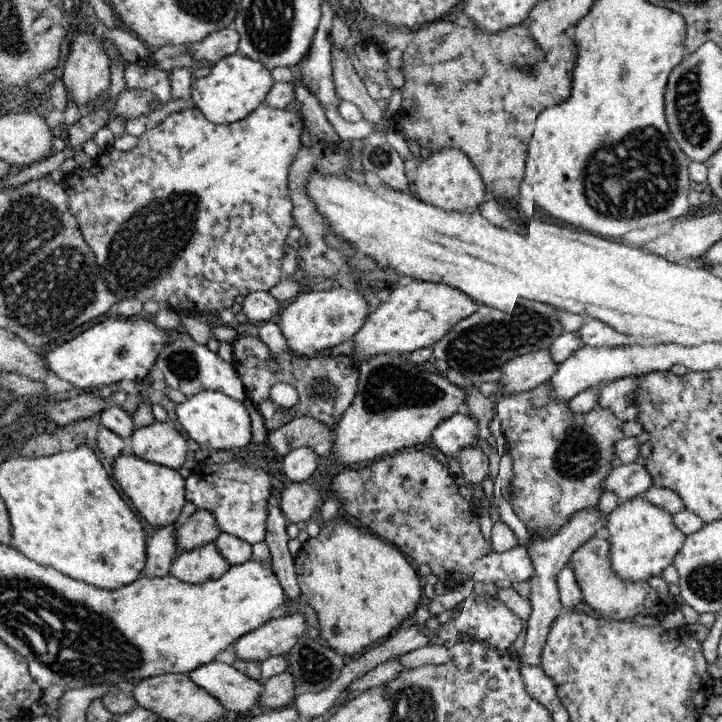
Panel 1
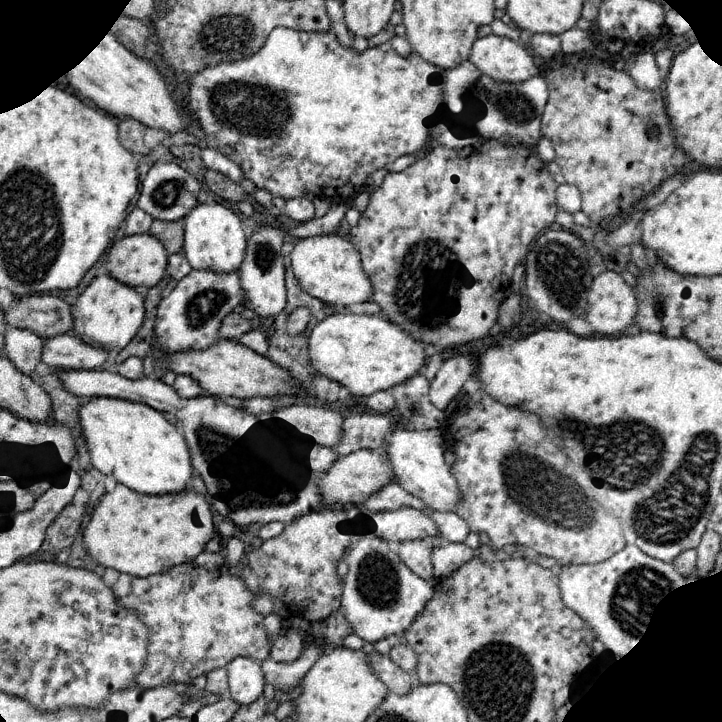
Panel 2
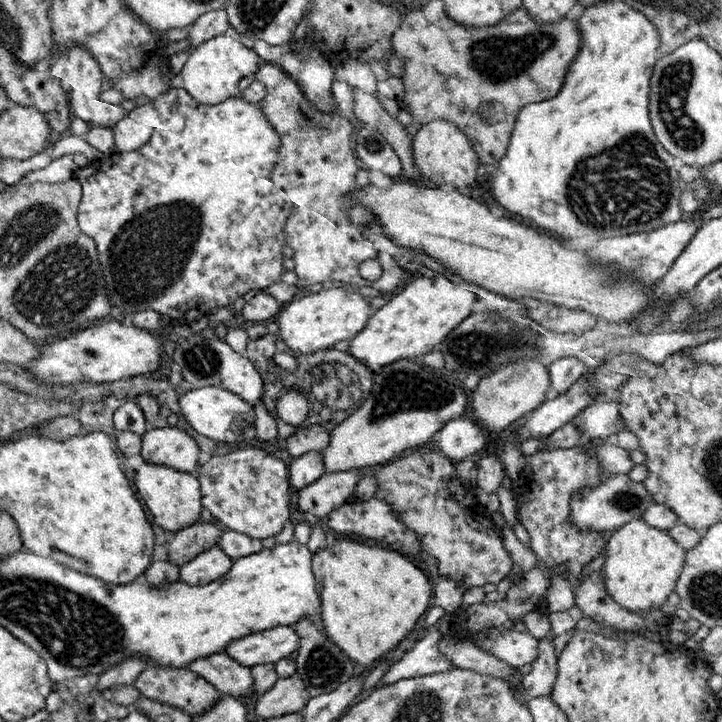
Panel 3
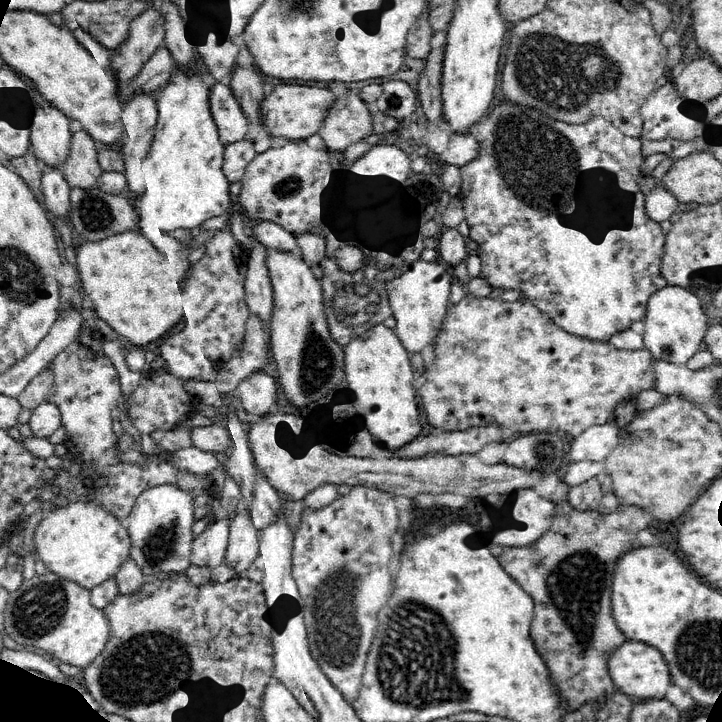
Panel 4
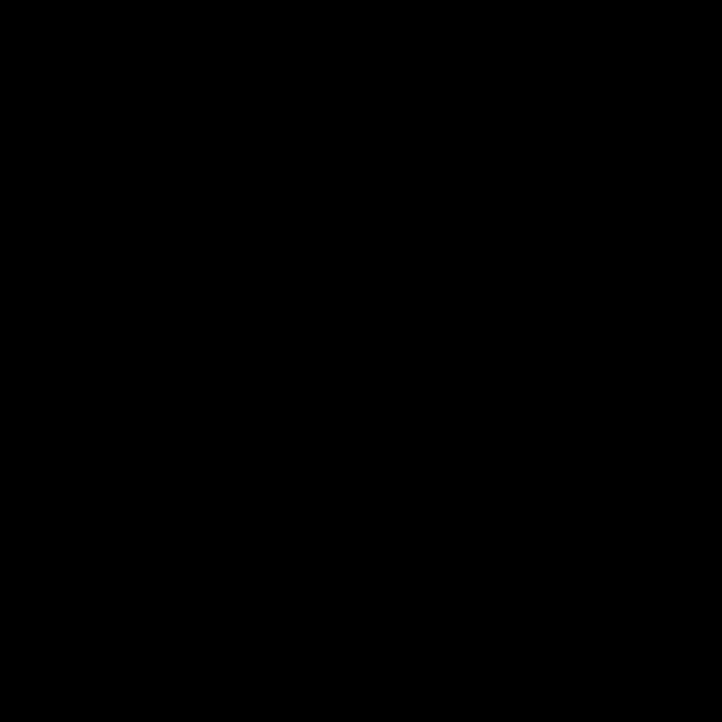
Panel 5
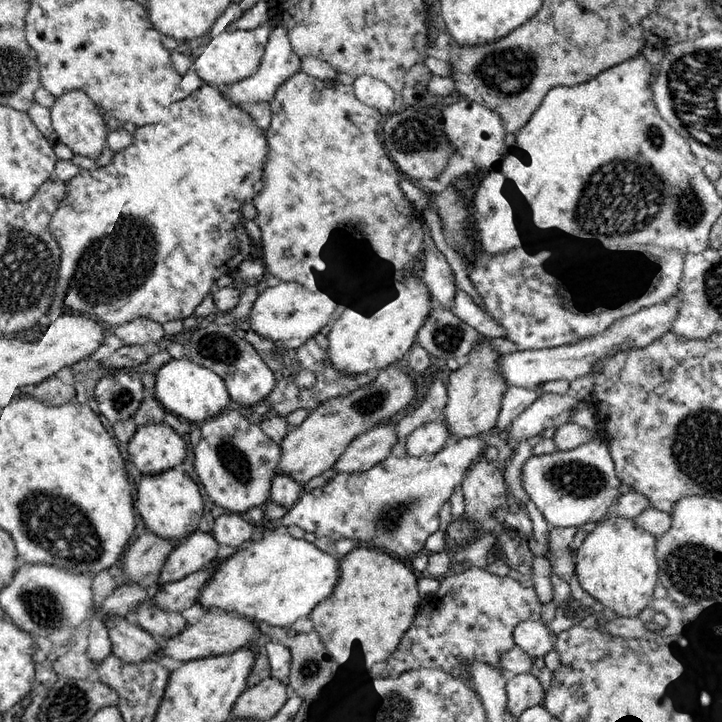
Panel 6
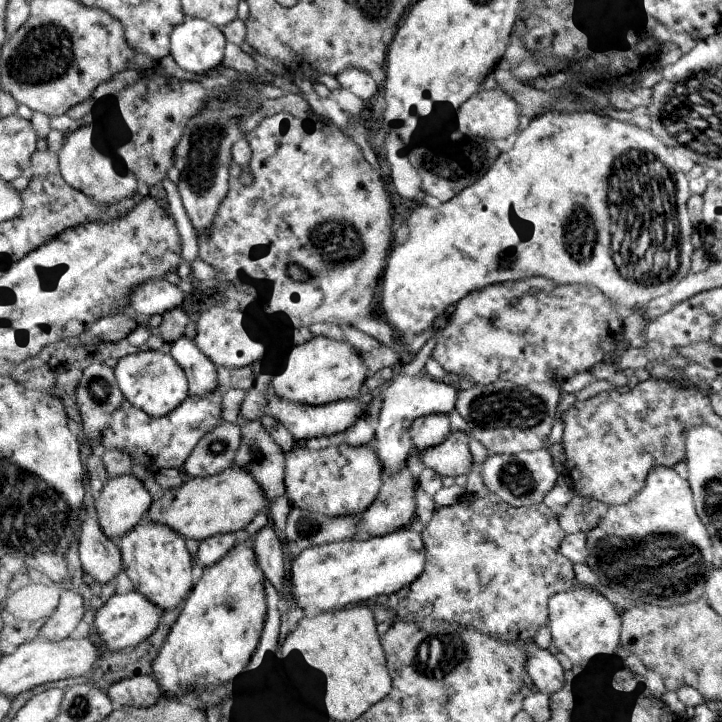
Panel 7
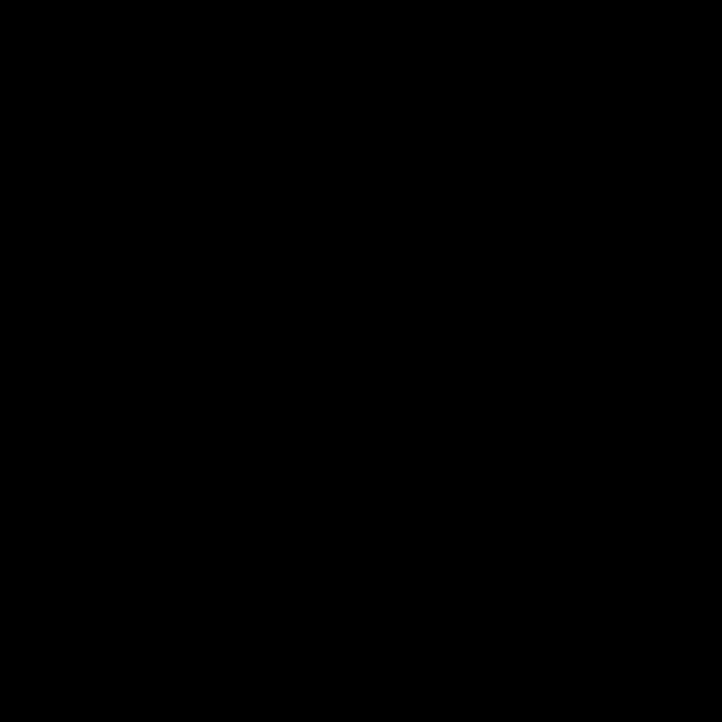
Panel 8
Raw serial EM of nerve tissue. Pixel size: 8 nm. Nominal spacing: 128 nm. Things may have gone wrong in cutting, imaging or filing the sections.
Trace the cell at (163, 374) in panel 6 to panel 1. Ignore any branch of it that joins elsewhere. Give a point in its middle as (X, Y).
(212, 420)

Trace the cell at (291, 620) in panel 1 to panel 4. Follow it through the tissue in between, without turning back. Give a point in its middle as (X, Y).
(135, 121)

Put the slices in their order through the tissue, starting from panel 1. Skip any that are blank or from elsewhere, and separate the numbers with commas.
1, 3, 4, 6, 2, 7

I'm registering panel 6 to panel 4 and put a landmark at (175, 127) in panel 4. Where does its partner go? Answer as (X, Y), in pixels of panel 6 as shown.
(223, 599)

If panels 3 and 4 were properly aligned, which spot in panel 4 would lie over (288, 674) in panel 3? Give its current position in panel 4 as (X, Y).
(107, 186)

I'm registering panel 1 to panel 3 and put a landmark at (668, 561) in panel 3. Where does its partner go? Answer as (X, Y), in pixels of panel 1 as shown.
(657, 546)

